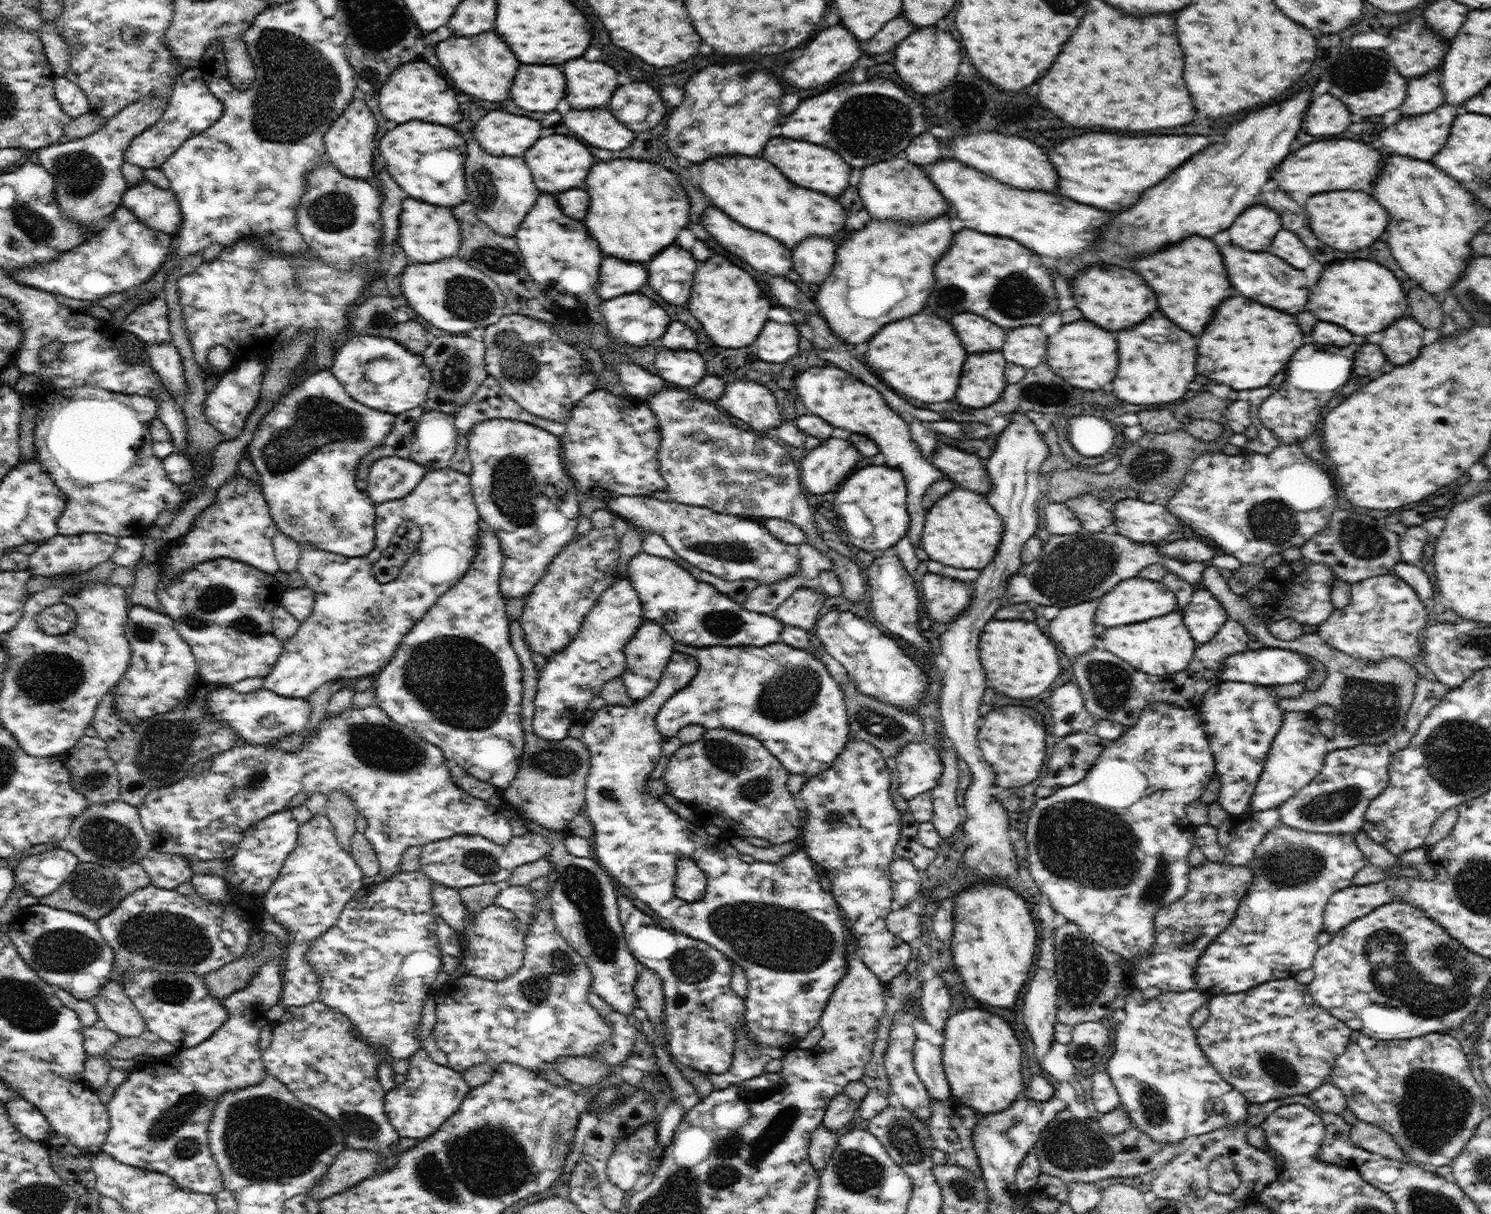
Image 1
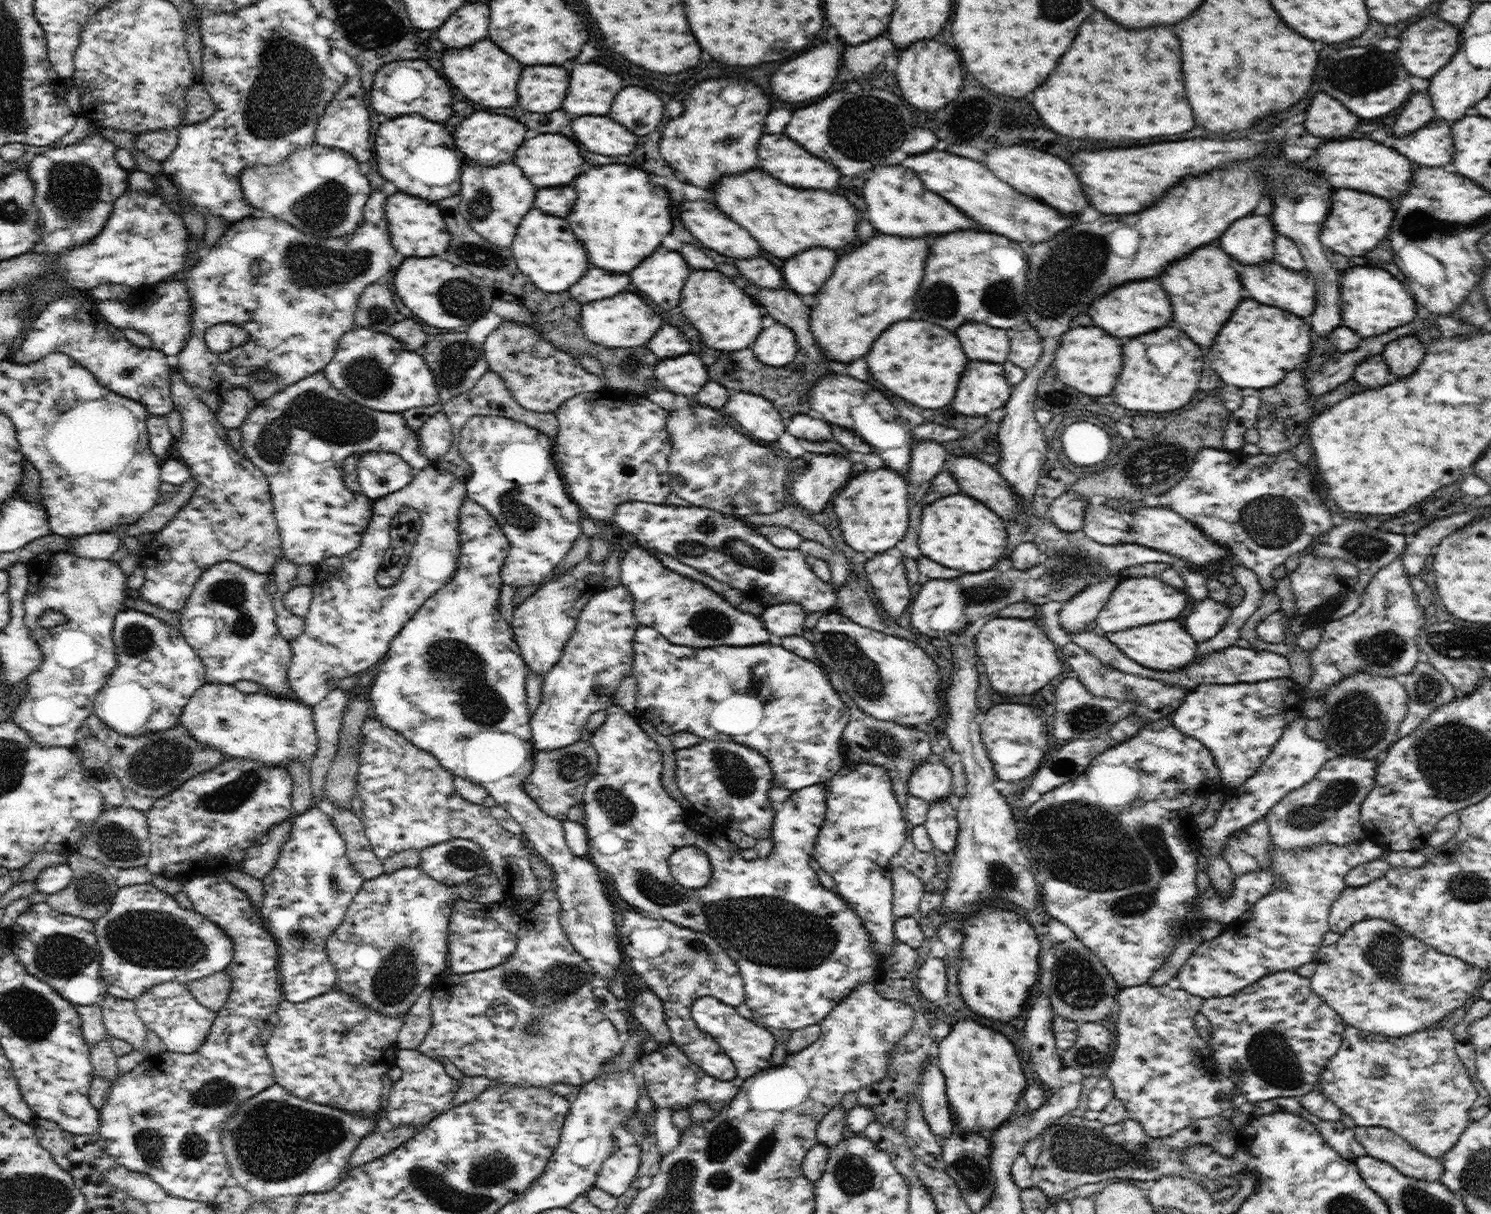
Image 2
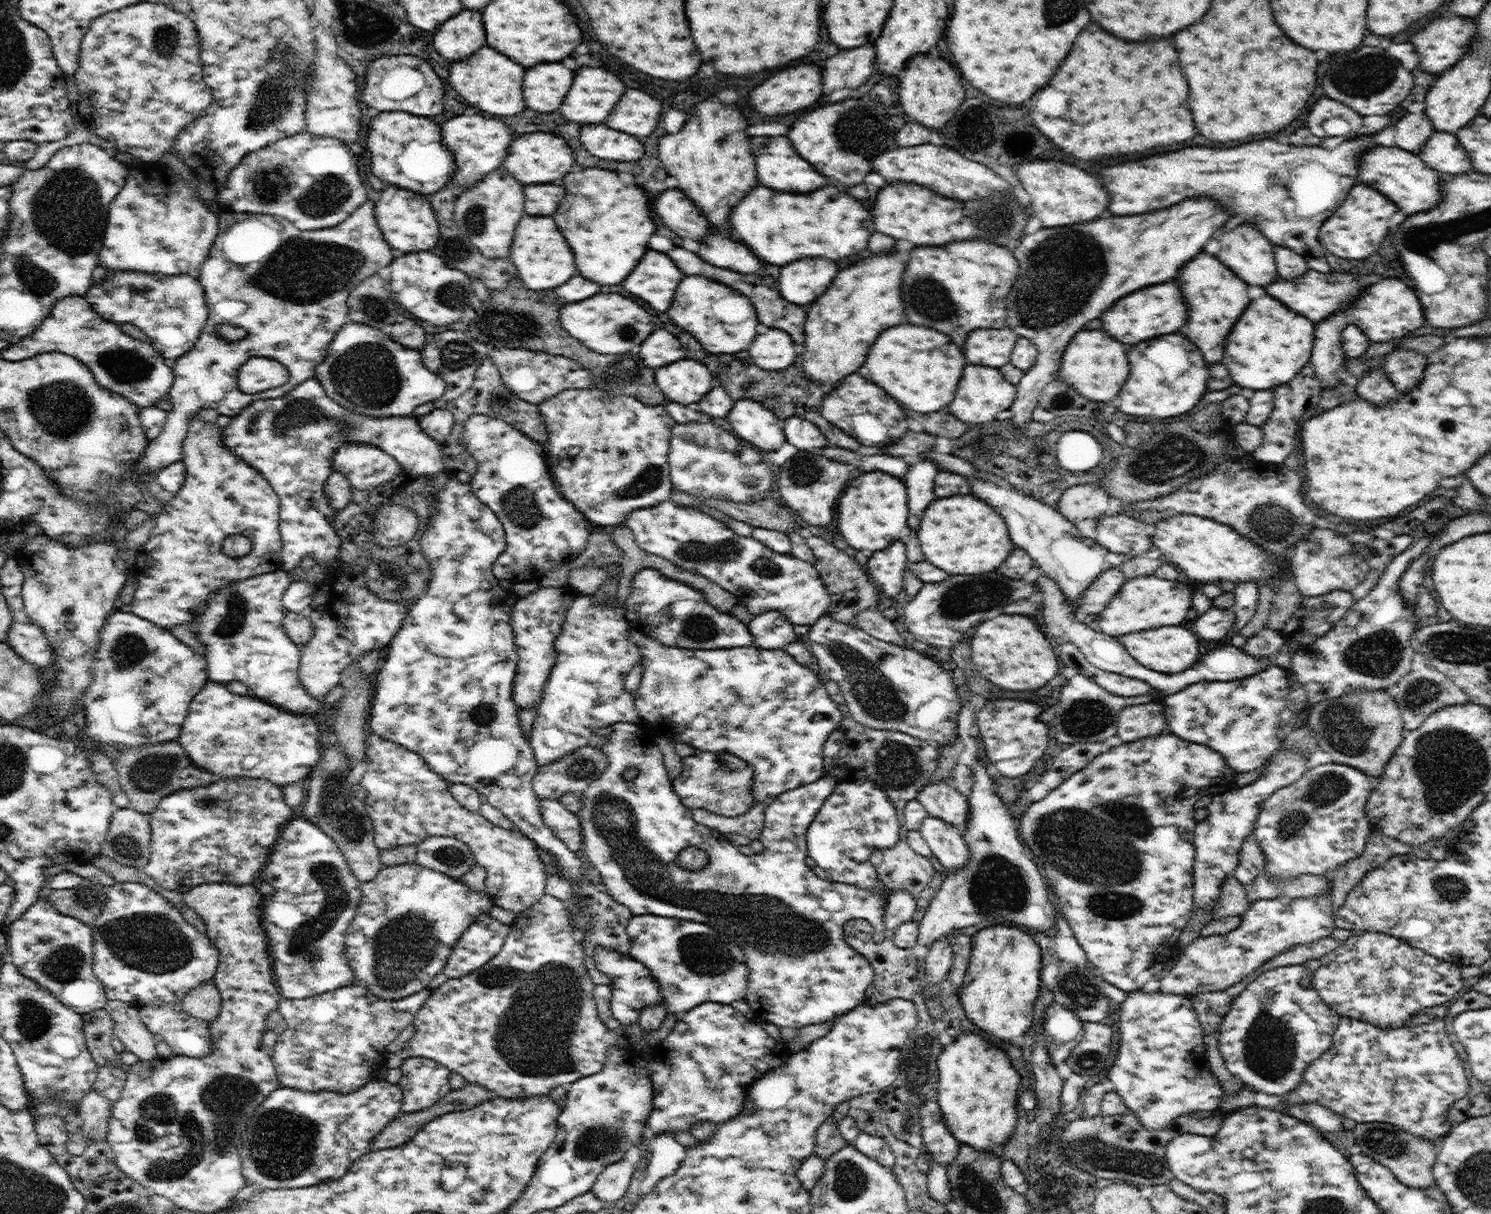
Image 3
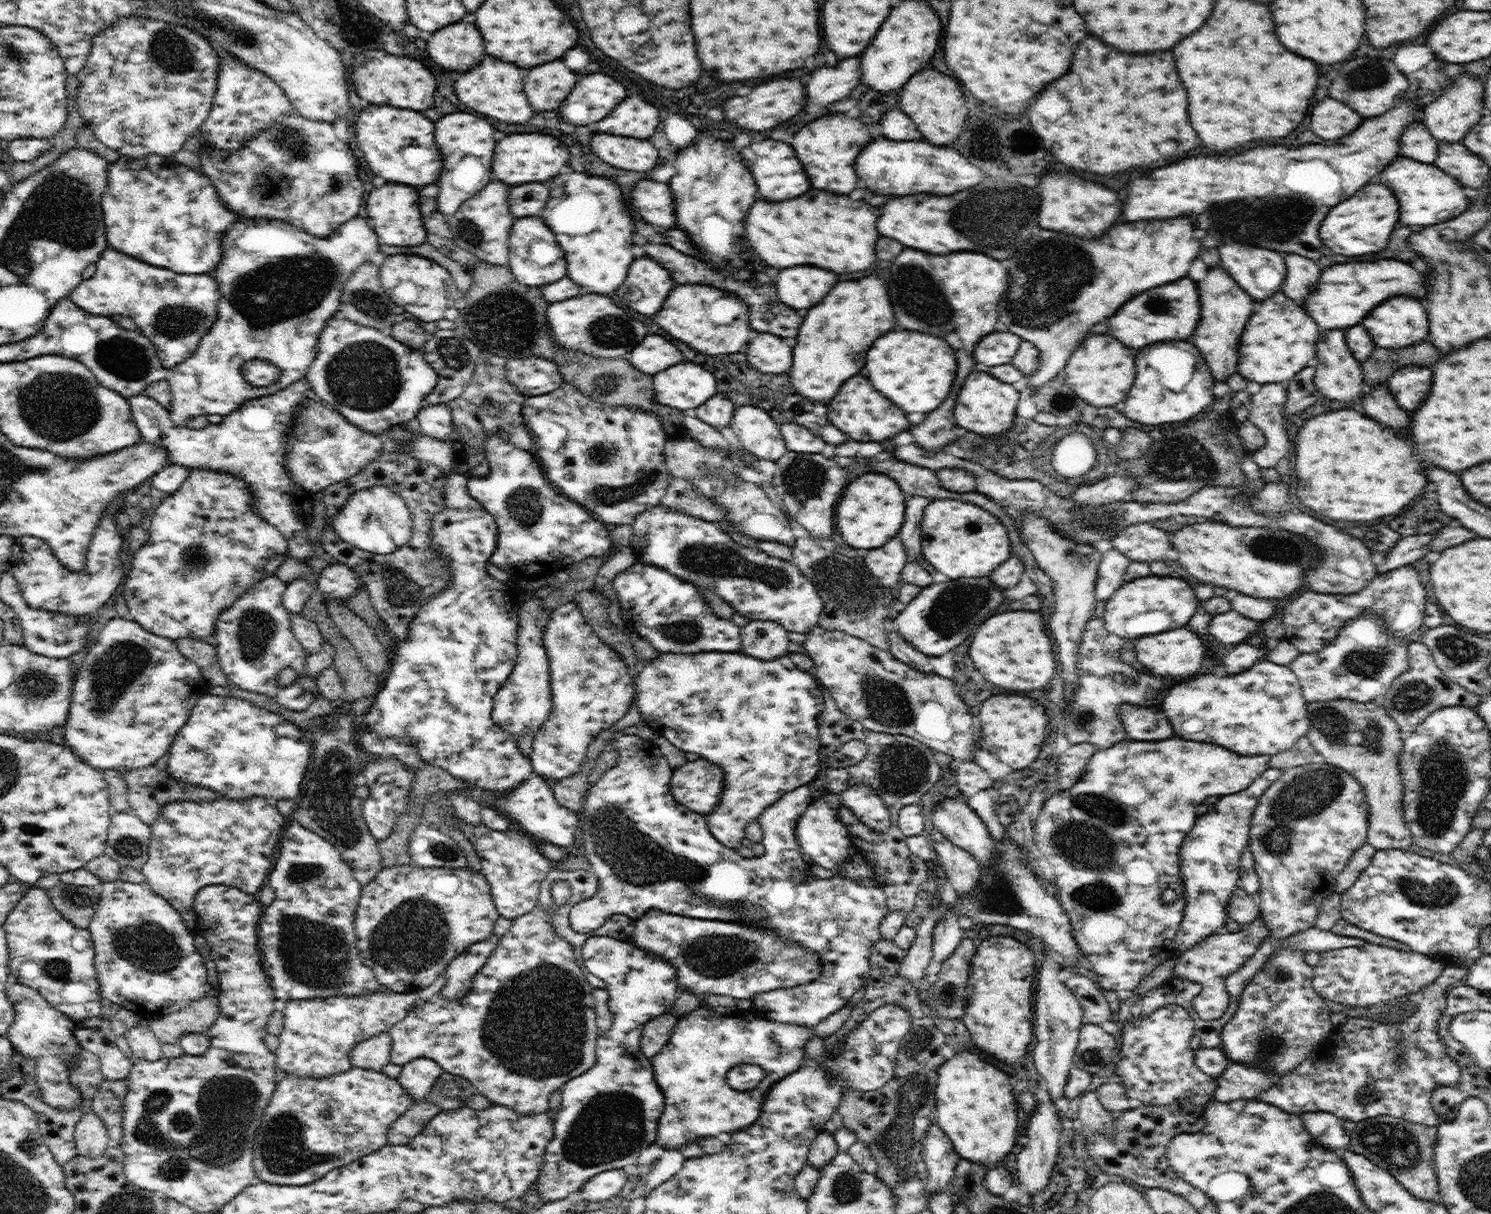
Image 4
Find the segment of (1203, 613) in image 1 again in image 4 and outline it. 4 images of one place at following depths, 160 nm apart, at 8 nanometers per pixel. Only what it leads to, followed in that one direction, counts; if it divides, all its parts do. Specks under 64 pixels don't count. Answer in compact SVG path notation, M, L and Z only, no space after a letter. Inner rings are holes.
M1230 609L1230 612L1224 614L1216 614L1210 624L1208 624L1208 632L1222 644L1242 643L1244 638L1252 636L1254 630L1260 629L1260 621L1252 620L1242 616L1239 612Z

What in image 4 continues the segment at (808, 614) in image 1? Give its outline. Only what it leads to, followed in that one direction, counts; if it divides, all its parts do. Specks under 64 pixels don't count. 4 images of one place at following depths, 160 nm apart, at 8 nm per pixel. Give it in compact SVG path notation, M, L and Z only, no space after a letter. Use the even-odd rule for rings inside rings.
M773 620L750 621L740 633L742 652L760 660L784 656L788 654L788 633Z

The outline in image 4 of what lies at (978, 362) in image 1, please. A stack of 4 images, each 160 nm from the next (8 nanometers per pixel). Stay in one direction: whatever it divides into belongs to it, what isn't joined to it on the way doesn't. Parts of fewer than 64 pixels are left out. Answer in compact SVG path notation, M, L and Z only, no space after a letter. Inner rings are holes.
M974 370L968 374L968 380L962 384L962 392L954 406L954 420L958 426L978 434L1004 434L1010 426L1014 426L1018 394L1013 385L1000 382L988 372Z

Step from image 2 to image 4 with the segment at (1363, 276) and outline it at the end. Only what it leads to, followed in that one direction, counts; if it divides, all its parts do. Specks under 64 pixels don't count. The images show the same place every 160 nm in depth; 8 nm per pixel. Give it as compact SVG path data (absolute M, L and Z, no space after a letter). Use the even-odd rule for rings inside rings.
M1394 296L1376 306L1364 320L1364 328L1376 347L1399 349L1424 340L1428 332L1428 318L1422 302L1416 298Z

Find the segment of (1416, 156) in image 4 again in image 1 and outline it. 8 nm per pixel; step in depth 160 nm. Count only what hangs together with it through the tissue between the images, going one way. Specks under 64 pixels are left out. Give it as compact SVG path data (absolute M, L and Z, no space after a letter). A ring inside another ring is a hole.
M1436 68L1425 75L1407 79L1406 102L1399 106L1404 116L1426 114L1444 105L1442 73L1440 68Z

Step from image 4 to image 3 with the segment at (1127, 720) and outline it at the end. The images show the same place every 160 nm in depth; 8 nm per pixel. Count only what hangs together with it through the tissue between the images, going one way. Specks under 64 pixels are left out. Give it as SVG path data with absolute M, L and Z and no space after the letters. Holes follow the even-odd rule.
M1150 702L1127 706L1118 717L1117 735L1123 742L1156 736L1167 732L1164 705L1162 702Z

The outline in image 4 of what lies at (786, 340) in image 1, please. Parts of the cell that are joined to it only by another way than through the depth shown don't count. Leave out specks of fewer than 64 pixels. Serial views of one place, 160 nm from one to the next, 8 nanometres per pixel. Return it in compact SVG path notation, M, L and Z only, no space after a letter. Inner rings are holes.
M758 334L748 344L748 362L761 373L780 374L788 372L792 366L792 348L782 338L774 334Z

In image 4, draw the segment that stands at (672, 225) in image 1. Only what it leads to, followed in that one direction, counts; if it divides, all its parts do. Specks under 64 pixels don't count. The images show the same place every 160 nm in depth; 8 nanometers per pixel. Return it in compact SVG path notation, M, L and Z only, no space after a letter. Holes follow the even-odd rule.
M562 172L552 182L552 198L546 204L544 218L546 224L556 232L556 238L566 252L568 276L578 286L603 295L620 288L634 260L634 222L626 210L624 194L616 182L582 172Z

